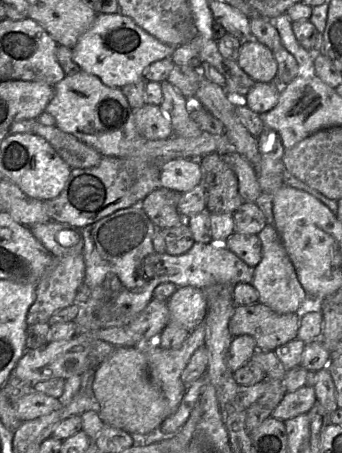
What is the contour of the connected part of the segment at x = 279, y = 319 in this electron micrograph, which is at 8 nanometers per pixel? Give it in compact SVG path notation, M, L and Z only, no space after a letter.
M259 301L253 305L236 305L229 321L231 336L251 336L255 341L256 351L275 351L277 347L297 338L298 330L299 316L296 313L278 314Z

